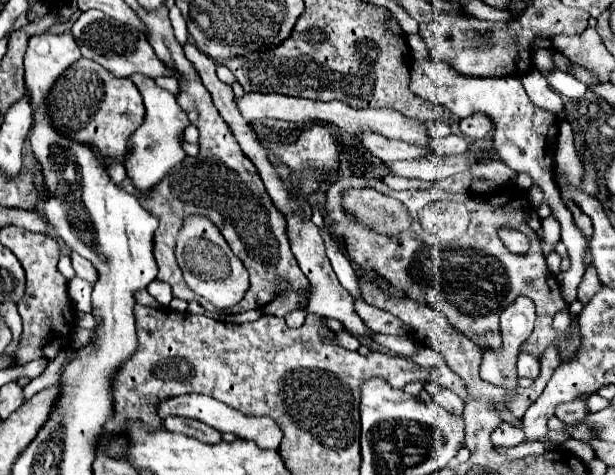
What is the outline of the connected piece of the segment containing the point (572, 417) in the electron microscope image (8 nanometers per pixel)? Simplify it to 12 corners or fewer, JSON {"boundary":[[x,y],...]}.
{"boundary":[[581,396],[575,402],[559,404],[555,416],[563,422],[579,422],[589,414]]}

